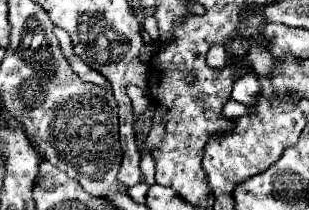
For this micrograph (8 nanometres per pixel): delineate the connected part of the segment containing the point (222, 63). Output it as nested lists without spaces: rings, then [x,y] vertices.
[[[215,45],[210,48],[206,55],[206,61],[209,67],[217,70],[222,70],[227,66],[228,55],[221,45]]]

